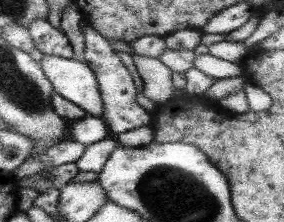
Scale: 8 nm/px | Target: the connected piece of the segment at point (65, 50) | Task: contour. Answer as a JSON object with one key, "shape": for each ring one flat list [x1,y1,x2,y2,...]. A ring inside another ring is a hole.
{"shape":[[39,17,26,26,36,50,43,56,73,58,73,52,61,29,53,28,45,17]]}

